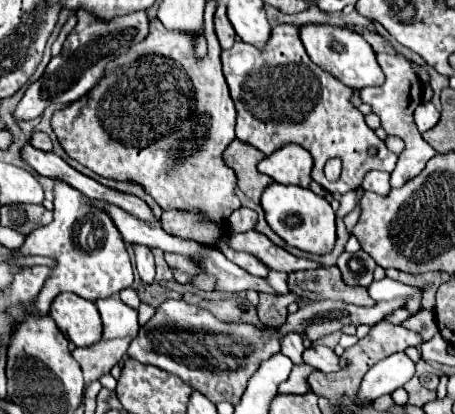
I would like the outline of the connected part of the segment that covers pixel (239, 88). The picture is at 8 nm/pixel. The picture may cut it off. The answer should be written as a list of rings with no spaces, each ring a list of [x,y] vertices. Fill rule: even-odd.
[[[296,25],[274,27],[270,41],[268,41],[270,45],[266,45],[264,51],[258,51],[252,45],[244,45],[242,41],[236,41],[232,49],[222,51],[224,77],[228,81],[230,95],[232,95],[232,101],[236,105],[236,111],[238,111],[236,137],[240,141],[260,149],[264,155],[270,155],[272,151],[276,151],[278,147],[288,145],[288,143],[296,143],[296,145],[304,147],[314,159],[312,179],[318,185],[322,185],[328,193],[340,193],[342,195],[342,193],[358,189],[362,185],[362,177],[372,169],[380,169],[380,171],[390,173],[396,165],[396,155],[392,151],[388,151],[384,141],[378,139],[376,133],[364,123],[364,115],[350,103],[354,89],[342,85],[338,79],[334,79],[330,73],[326,73],[324,69],[320,69],[318,65],[314,65],[310,61],[310,57],[306,55],[306,49],[302,47],[298,29],[300,27],[296,27]],[[370,147],[376,147],[376,155],[368,153]],[[332,157],[342,159],[342,175],[336,183],[330,183],[324,177],[324,165]]]

